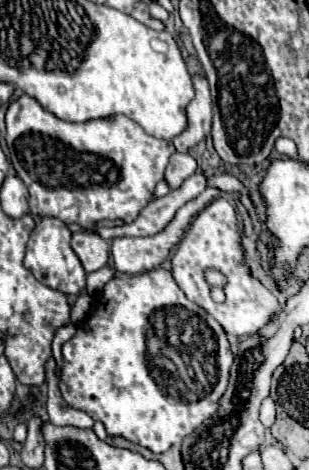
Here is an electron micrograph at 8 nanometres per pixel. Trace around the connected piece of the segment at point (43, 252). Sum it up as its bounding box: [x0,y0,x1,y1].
[25,218,85,294]

